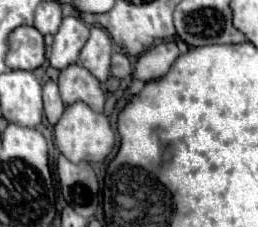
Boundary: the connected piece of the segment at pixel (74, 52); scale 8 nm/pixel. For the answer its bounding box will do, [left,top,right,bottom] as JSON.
[49,16,89,70]

